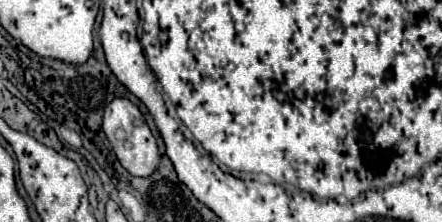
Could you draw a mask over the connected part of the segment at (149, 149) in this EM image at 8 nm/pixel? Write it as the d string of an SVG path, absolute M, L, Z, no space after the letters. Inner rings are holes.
M125 97L113 99L107 107L105 107L105 115L103 115L103 133L107 131L107 139L119 159L119 163L135 177L149 177L157 165L159 165L159 149L157 149L157 141L151 133L151 129L147 127L141 111Z

